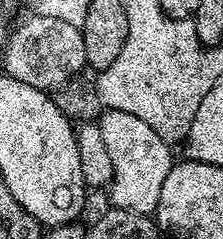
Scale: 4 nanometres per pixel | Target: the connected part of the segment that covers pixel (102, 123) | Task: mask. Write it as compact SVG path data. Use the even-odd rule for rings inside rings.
M106 109L98 121L101 138L105 138L105 146L109 149L109 158L113 158L113 178L109 185L110 203L116 208L124 208L130 212L154 213L157 198L161 198L161 186L173 163L172 145L166 144L146 122L133 114L125 114L125 110Z

